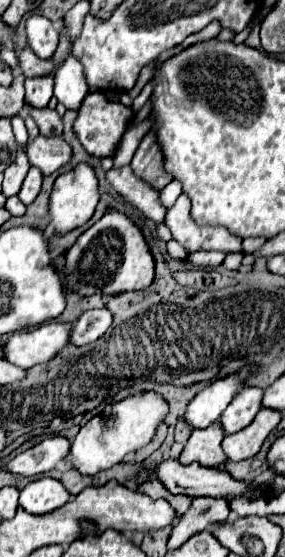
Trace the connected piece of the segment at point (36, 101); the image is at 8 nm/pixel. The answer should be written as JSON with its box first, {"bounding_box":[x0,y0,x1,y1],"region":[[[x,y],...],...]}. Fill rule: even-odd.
{"bounding_box":[24,76,54,108],"region":[[[42,76],[42,78],[26,78],[26,98],[24,102],[32,108],[46,108],[52,98],[54,88],[54,76]]]}

